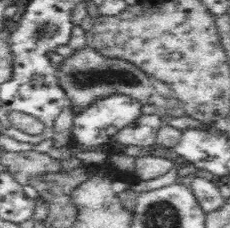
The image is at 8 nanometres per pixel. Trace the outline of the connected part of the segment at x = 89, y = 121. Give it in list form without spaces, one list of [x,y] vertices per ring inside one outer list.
[[[112,94],[96,100],[74,116],[72,142],[85,147],[104,146],[112,142],[120,130],[136,122],[141,104],[124,94]]]

